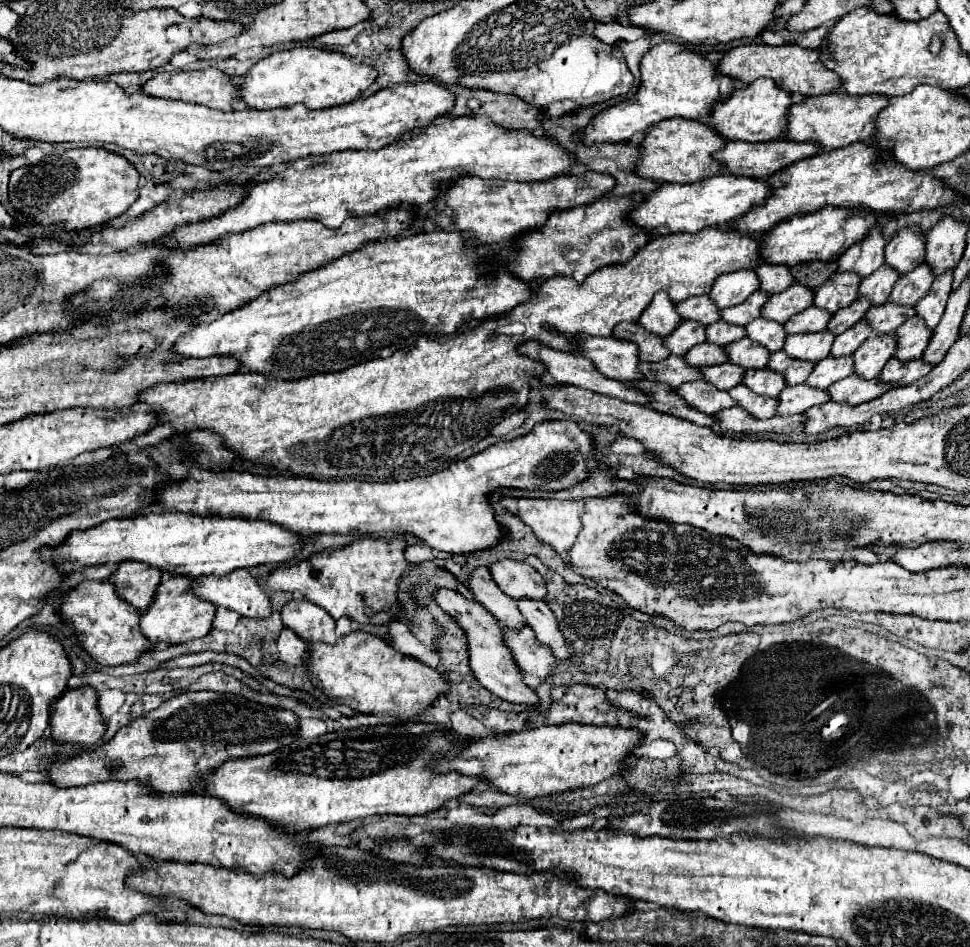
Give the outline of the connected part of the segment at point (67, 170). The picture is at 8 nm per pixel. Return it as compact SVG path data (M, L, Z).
M66 149L60 155L46 155L40 163L20 167L12 173L8 199L18 213L40 225L60 225L66 233L100 227L122 213L138 199L140 173L120 155L106 149Z

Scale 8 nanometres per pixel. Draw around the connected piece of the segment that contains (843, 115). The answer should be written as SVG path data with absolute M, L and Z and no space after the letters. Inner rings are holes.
M828 93L828 95L816 95L816 97L806 97L802 103L796 103L788 111L788 121L786 121L786 131L784 139L798 141L798 143L818 143L820 149L832 151L838 147L846 147L848 143L856 141L868 141L872 139L874 131L874 119L888 105L888 99L880 95L864 95L864 97L848 97L844 93Z

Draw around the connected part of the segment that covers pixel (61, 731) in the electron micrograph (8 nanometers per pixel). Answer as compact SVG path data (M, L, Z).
M90 685L68 689L50 709L52 737L64 743L94 747L106 733L106 721L96 709L98 693Z

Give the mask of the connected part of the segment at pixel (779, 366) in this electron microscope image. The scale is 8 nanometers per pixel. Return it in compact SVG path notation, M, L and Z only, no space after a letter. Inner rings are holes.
M776 351L770 355L768 369L782 373L788 385L798 385L808 379L808 373L812 373L814 365L814 361L796 361L794 357L788 357L784 351Z

